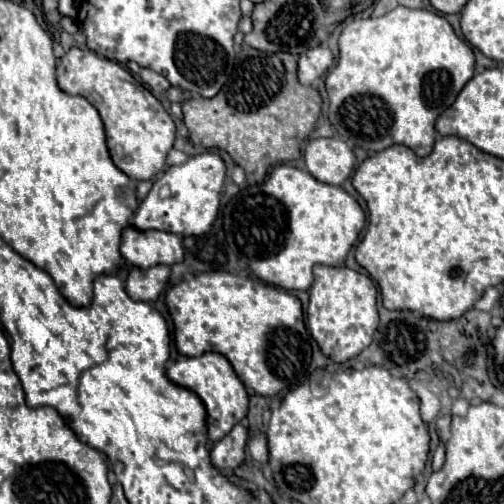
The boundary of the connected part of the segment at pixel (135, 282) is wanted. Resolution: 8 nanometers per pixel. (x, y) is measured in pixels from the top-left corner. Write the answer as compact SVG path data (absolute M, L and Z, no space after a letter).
M152 266L152 268L132 268L126 278L126 292L132 300L152 302L160 296L170 276L170 266Z

